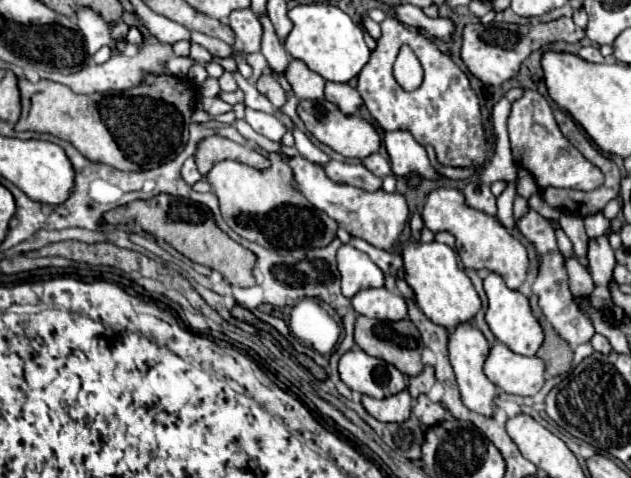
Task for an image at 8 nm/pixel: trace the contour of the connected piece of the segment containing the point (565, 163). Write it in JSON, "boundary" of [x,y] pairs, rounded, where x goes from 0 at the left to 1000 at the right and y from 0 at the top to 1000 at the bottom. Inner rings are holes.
{"boundary":[[[834,188],[824,209],[811,218],[805,243],[805,285],[815,339],[837,356],[856,393],[906,393],[906,397],[941,397],[954,389],[954,360],[941,351],[887,276],[868,209],[849,192]]]}

